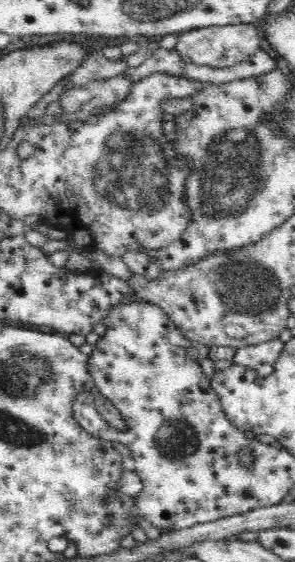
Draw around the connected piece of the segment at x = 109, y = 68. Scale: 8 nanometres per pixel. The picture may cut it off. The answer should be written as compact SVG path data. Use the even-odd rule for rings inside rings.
M103 53L98 57L91 55L89 59L83 61L69 75L65 88L80 86L94 79L109 79L124 73L127 68L126 57L119 59L119 61L113 61L113 59L107 58Z

